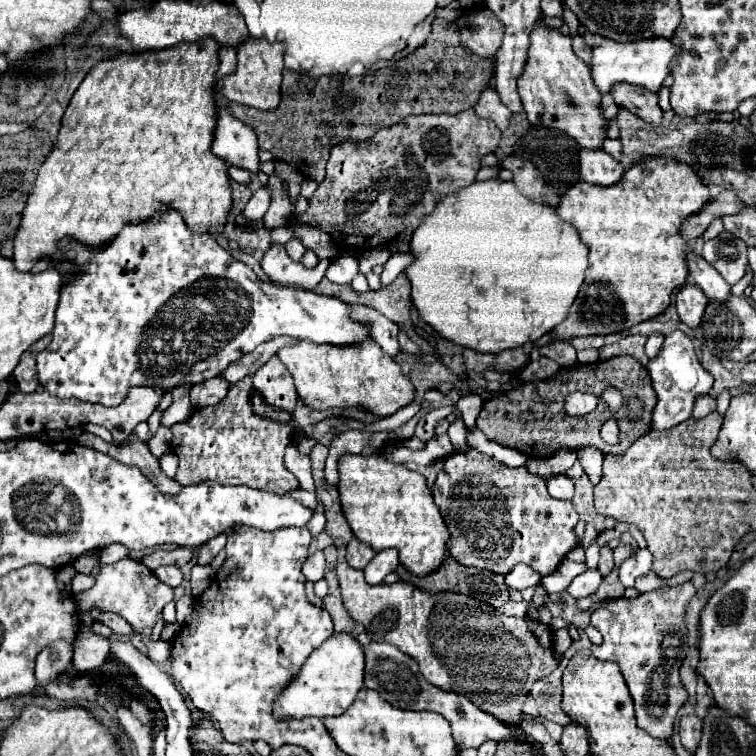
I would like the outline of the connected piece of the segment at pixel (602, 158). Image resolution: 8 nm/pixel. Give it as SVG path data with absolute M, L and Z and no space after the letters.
M581 150L579 152L581 180L599 186L611 186L623 176L623 166L603 150Z

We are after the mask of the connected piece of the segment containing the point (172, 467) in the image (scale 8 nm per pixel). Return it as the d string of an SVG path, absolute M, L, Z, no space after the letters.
M165 452L165 454L161 456L161 470L163 470L169 478L175 476L177 464L179 464L179 460L177 460L177 456L175 456L173 452Z

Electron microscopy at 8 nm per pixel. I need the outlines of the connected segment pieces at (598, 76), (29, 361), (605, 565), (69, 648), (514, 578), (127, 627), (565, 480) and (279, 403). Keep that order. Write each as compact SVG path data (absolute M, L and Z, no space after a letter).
M643 38L635 42L613 42L605 40L601 46L593 48L593 82L601 92L609 92L615 82L639 84L651 92L657 92L661 82L671 74L671 60L683 54L683 48L673 44L671 38Z
M43 340L33 344L33 348L29 348L29 352L25 352L25 356L21 356L17 368L13 370L13 376L15 376L21 392L33 392L39 386L37 370L35 370L35 354L39 352L39 346L43 346Z
M605 544L603 548L601 548L601 560L599 560L599 570L601 570L601 574L603 576L607 576L609 572L611 572L611 568L613 568L613 550Z
M59 640L57 644L45 648L37 656L37 666L35 666L35 676L39 684L45 686L47 682L55 682L67 670L71 658L73 658L73 644L65 644Z
M517 564L513 570L505 574L505 584L513 590L525 590L529 586L537 586L541 580L541 574L537 574L531 566Z
M103 612L101 614L101 622L107 624L115 634L133 634L131 624L125 618L121 618L121 616L113 614L113 612Z
M555 474L547 480L549 494L559 500L571 500L575 494L575 482L567 474Z
M273 356L253 374L253 386L273 408L293 412L297 404L297 392L293 386L293 378L289 376L289 370L281 364L277 356Z

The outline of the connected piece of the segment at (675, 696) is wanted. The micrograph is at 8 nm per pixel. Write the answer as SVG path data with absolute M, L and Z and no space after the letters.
M685 582L673 588L659 588L659 594L647 592L637 598L605 600L591 614L591 624L603 634L603 642L591 646L599 660L619 664L635 702L639 728L655 738L669 738L679 708L687 702L687 690L679 678L679 666L689 650L685 610L695 596L695 586Z

